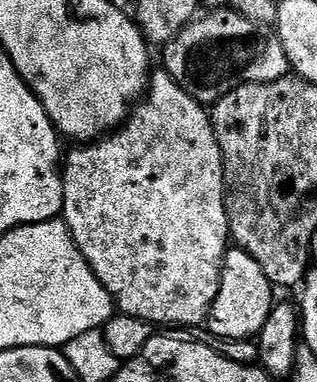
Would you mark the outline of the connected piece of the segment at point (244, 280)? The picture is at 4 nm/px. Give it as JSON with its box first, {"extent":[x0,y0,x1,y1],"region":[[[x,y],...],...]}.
{"extent":[206,249,274,340],"region":[[[229,249],[224,257],[224,271],[220,273],[218,296],[208,313],[206,330],[219,340],[252,340],[259,335],[274,307],[274,287],[266,272],[246,251]]]}

